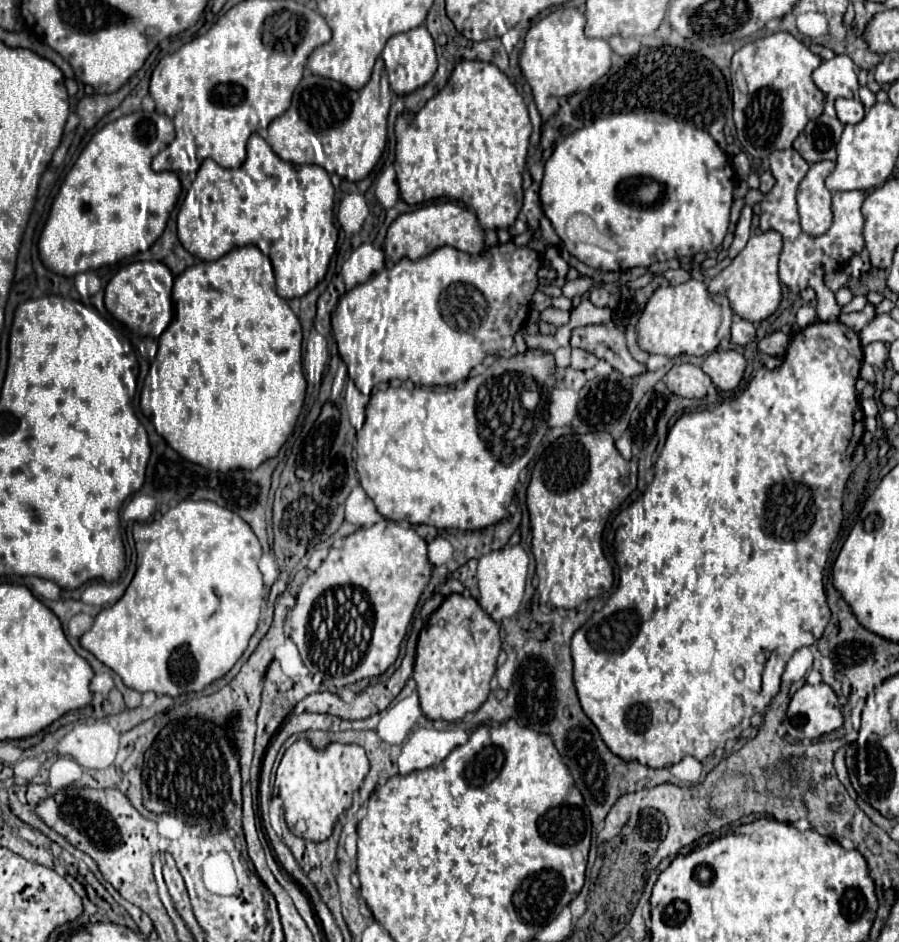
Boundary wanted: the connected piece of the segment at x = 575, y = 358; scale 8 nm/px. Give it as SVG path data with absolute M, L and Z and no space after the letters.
M573 348L573 352L571 352L571 368L587 370L587 368L595 366L595 362L597 362L597 358L595 358L593 354L589 354L589 352L585 352L585 350Z

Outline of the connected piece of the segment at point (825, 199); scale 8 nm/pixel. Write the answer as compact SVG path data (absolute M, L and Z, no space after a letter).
M833 160L815 162L799 184L797 204L801 228L809 236L821 236L831 226L831 192L825 188L825 178L833 168Z

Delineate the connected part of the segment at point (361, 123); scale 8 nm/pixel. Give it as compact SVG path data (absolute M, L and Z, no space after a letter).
M377 58L371 80L357 92L347 90L347 86L335 80L307 72L293 94L291 108L269 124L267 142L285 162L317 164L329 174L359 182L369 176L385 150L387 114L393 101L383 58Z

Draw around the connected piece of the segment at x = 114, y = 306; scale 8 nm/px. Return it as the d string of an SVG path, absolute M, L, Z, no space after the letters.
M157 261L133 262L121 268L107 284L105 306L119 322L127 324L139 336L159 338L173 318L171 288L173 288L173 274L165 264Z

